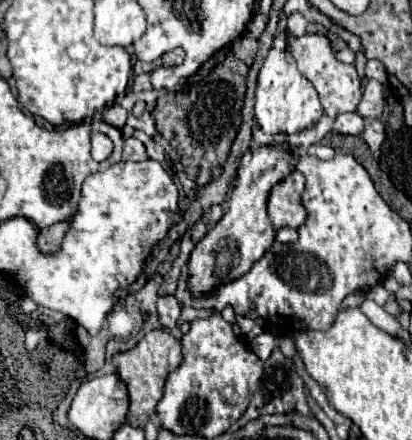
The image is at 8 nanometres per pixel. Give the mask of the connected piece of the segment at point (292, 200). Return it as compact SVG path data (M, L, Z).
M297 171L287 175L287 179L275 183L267 197L269 219L275 229L299 227L305 223L307 211L301 205L301 193L305 187L305 177Z

